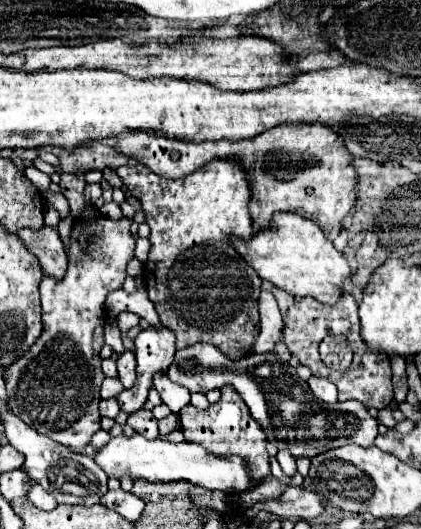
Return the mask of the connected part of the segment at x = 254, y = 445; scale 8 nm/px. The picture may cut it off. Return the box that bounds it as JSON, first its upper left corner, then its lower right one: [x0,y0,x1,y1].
[179,387,271,487]

